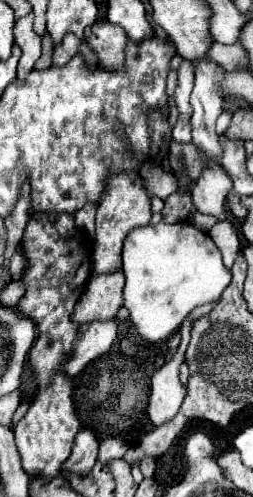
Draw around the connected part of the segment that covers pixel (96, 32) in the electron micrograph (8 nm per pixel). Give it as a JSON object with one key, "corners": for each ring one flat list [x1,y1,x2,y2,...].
{"corners":[[96,21,86,29,86,41,98,53,100,65,104,69,120,69,124,65,126,33,122,27,108,21]]}

